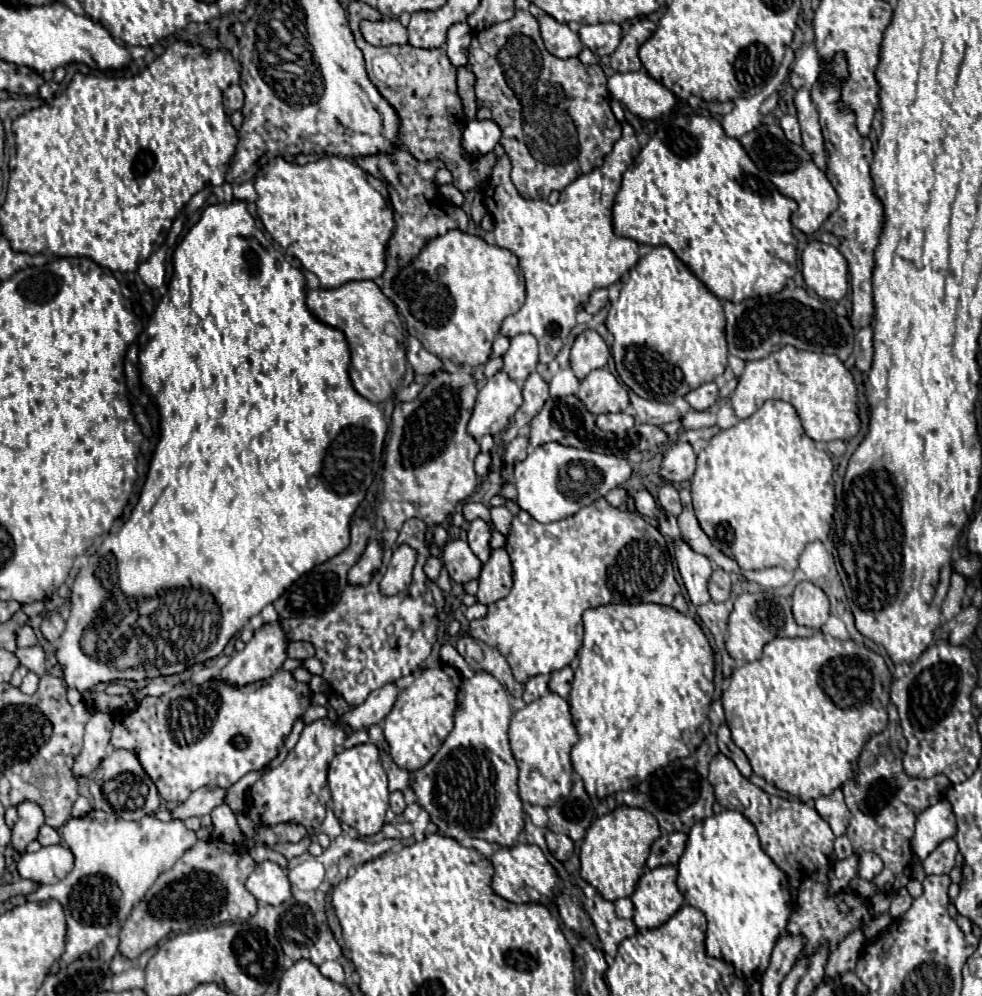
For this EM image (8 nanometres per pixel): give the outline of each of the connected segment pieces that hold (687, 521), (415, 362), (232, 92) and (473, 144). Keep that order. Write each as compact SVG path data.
M680 490L680 502L682 502L682 512L678 516L678 526L682 530L682 536L684 540L700 554L704 554L706 558L710 558L712 562L716 562L722 570L726 572L740 572L738 564L728 558L728 556L722 556L714 546L712 542L708 540L708 536L704 534L704 530L700 528L696 516L694 516L694 510L692 510L692 498L690 498L690 490Z
M408 336L406 358L408 358L408 362L410 362L410 366L414 368L416 374L430 376L430 374L434 374L436 370L442 368L442 362L440 362L434 354L430 354L430 352L420 344L420 340L416 340L414 336Z
M230 86L226 92L224 92L224 108L226 112L236 112L236 110L242 110L244 106L244 92L240 86Z
M470 120L462 136L462 146L468 156L478 158L494 150L500 136L502 136L500 126L494 120Z

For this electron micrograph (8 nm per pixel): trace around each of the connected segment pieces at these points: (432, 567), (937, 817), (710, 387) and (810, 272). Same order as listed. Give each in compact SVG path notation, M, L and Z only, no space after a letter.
M430 556L424 564L424 572L430 580L436 580L440 576L440 570L442 570L442 560L436 558L436 556Z
M940 800L938 804L926 808L916 820L914 834L914 852L920 860L924 860L940 842L952 838L956 832L956 818L952 812L952 804L948 800Z
M708 382L708 384L702 384L700 388L692 390L684 398L692 410L708 410L718 400L718 388L714 382Z
M818 240L802 250L802 274L808 288L820 298L840 300L848 290L848 266L838 248Z

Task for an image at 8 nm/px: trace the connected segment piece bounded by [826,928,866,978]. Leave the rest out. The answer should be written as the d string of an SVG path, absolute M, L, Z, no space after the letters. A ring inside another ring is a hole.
M854 928L844 940L838 944L838 948L830 954L828 964L826 964L826 976L834 978L838 974L844 974L848 970L854 970L856 960L860 956L860 950L864 946L864 934L860 928Z

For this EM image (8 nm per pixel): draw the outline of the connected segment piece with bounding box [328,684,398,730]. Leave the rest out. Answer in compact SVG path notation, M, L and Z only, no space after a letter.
M388 684L378 690L372 690L366 702L360 706L350 706L342 696L336 694L328 698L328 704L334 708L342 724L350 726L352 730L368 730L372 724L380 724L388 716L396 702L396 696L396 686Z

